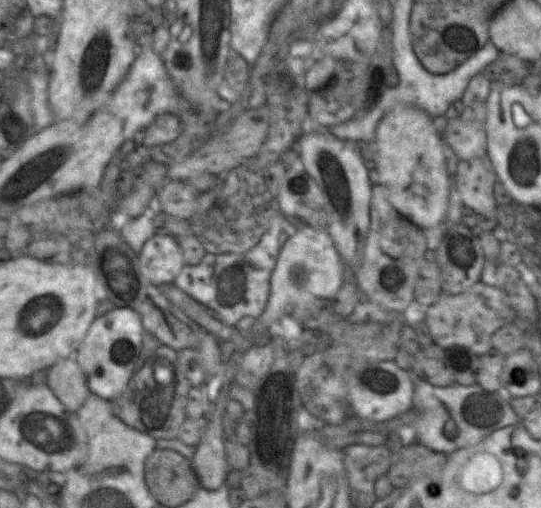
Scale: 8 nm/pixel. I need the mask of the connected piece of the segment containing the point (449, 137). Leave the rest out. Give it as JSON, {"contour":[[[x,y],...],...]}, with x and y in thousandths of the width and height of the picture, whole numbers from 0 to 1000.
{"contour":[[[854,232],[830,234],[817,274],[850,315],[863,317],[898,307],[896,242]]]}

